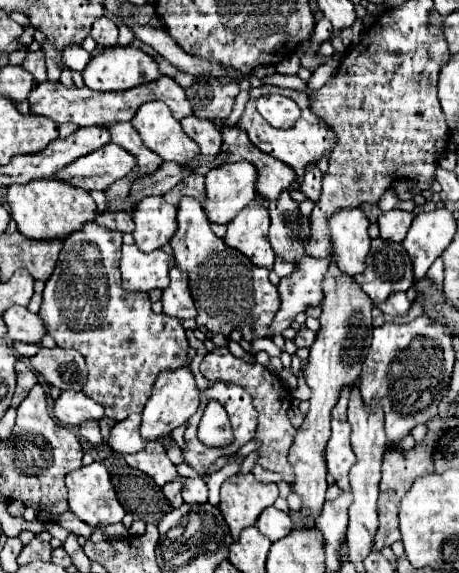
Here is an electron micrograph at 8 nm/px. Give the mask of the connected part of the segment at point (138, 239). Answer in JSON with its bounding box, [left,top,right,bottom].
[133,197,177,253]

